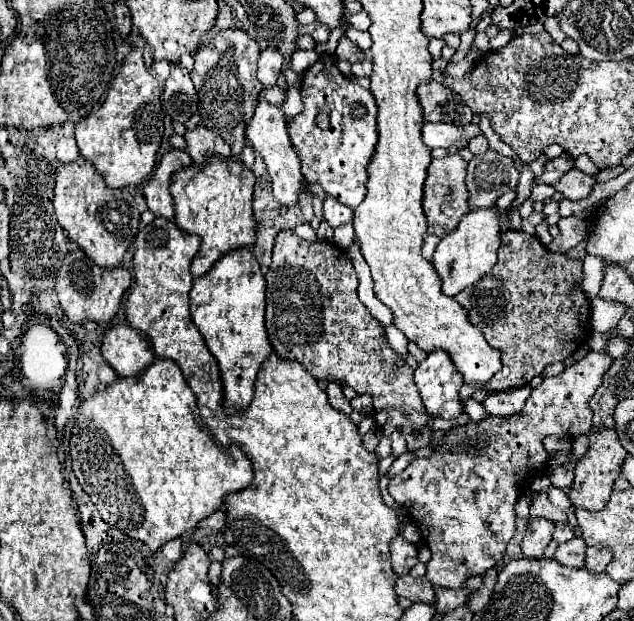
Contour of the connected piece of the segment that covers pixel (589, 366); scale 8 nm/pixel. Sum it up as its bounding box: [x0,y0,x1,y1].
[388,352,612,588]

